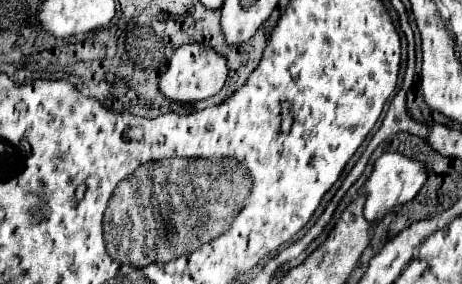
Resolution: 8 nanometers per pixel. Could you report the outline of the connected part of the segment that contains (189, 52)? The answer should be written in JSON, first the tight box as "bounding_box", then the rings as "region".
{"bounding_box":[159,43,227,103],"region":[[[197,43],[183,45],[173,53],[167,71],[159,79],[159,93],[163,97],[167,97],[171,103],[197,103],[197,101],[205,101],[205,99],[213,97],[215,93],[219,93],[219,89],[225,83],[225,77],[227,77],[225,57],[221,57],[215,51],[201,47]]]}

